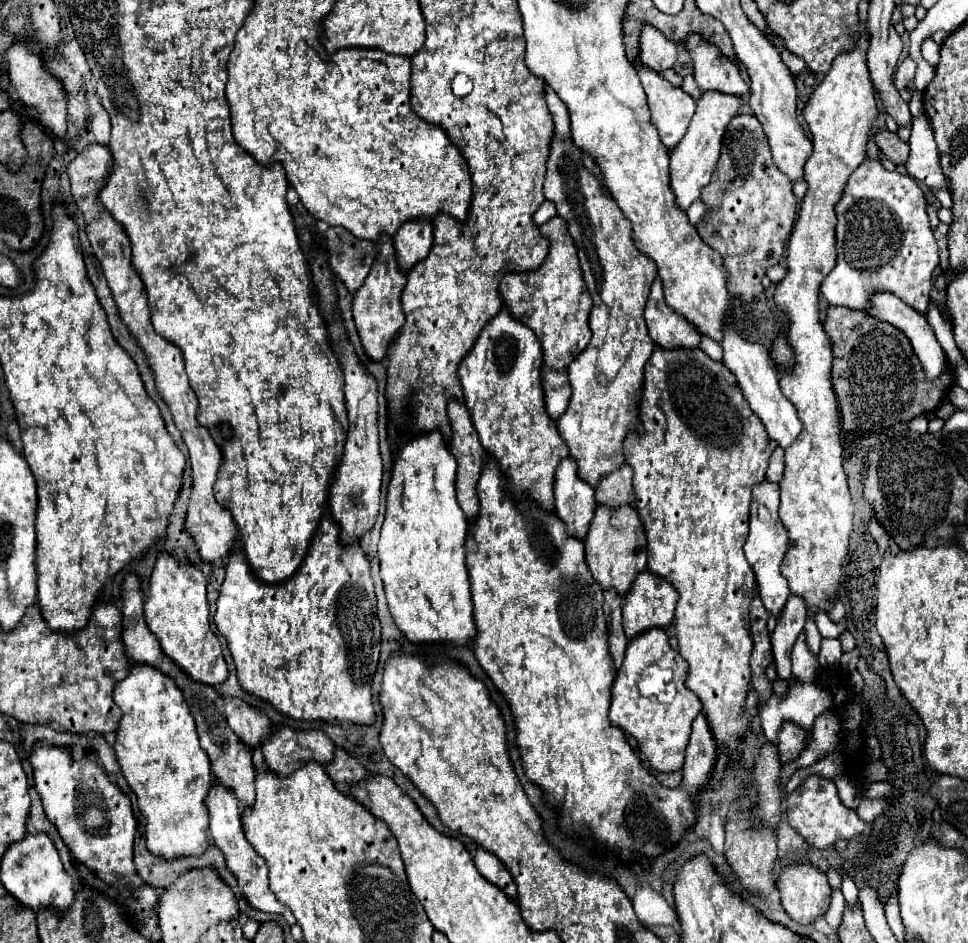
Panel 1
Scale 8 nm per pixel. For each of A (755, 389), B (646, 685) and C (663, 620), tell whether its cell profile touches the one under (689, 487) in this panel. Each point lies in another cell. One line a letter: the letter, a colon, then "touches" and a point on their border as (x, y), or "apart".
A: touches (748, 403)
B: touches (686, 679)
C: touches (670, 584)

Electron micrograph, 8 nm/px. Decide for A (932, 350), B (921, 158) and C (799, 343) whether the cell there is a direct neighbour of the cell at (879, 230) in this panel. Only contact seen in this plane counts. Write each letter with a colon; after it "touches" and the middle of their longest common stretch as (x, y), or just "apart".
A: touches (898, 298)
B: touches (909, 175)
C: touches (836, 221)

